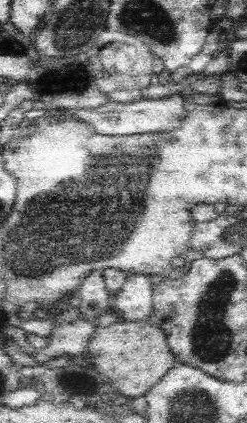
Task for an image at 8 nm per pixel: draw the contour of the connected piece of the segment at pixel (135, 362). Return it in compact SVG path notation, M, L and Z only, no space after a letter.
M146 322L113 323L94 330L81 361L114 383L114 391L126 397L142 397L177 365L167 342L166 332Z

